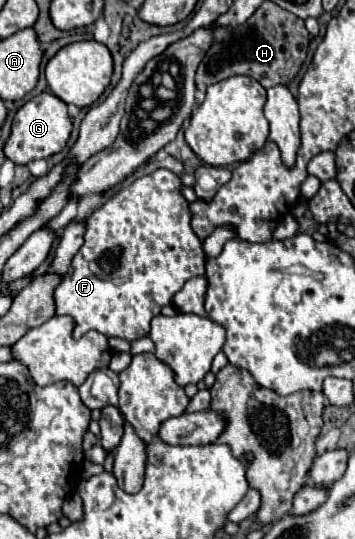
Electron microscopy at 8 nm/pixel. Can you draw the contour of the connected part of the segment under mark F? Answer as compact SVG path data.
M158 169L118 191L86 219L84 245L74 255L74 267L62 277L54 295L56 315L68 315L74 319L74 339L80 339L92 329L106 337L120 337L130 343L142 339L150 331L150 319L160 315L164 305L172 303L172 297L184 287L184 283L192 277L204 275L206 255L200 239L190 227L188 201L180 195L180 185L182 181L178 175L168 169Z

